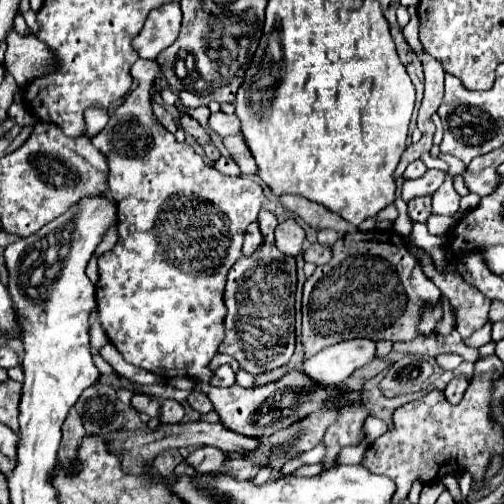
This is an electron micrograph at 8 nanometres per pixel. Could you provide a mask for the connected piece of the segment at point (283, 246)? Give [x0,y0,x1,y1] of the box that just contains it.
[276,219,304,257]

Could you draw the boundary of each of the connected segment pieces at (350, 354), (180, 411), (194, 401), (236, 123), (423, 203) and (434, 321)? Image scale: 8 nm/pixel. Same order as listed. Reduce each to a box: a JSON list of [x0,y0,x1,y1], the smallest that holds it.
[[304,339,376,385],[160,399,184,423],[188,389,214,415],[208,113,240,137],[408,195,432,221],[420,305,442,335]]

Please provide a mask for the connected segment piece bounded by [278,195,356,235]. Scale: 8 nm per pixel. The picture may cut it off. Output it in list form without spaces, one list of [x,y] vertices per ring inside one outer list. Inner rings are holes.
[[[284,195],[278,197],[278,200],[281,201],[284,207],[296,213],[298,217],[302,217],[316,231],[320,231],[320,229],[334,229],[340,235],[344,235],[344,233],[356,229],[352,223],[344,221],[338,213],[332,213],[324,205],[318,205],[314,201],[308,201],[306,197],[300,197],[300,195]]]

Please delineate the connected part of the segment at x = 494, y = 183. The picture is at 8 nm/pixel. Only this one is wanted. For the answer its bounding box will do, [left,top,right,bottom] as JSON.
[464,169,502,197]

